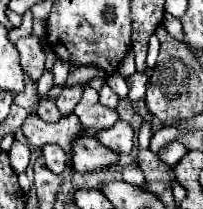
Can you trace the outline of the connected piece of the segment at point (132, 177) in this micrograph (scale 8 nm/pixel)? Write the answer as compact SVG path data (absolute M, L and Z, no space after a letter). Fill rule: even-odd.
M125 165L121 171L121 177L125 183L133 185L133 187L143 187L147 185L147 179L143 175L143 171L139 169L139 165Z

